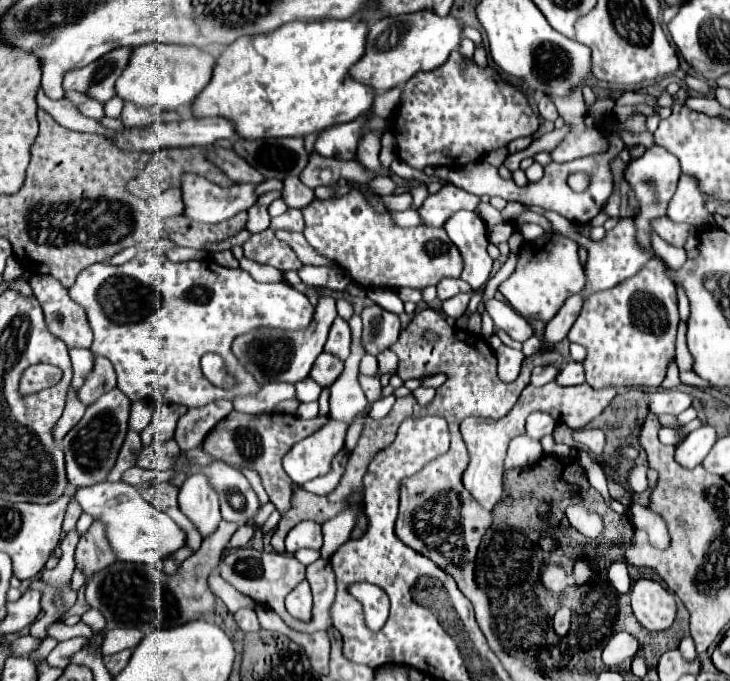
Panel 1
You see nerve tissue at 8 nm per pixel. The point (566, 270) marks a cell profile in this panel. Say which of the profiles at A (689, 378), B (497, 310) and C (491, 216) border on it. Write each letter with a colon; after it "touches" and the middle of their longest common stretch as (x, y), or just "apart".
A: apart
B: touches (516, 312)
C: apart

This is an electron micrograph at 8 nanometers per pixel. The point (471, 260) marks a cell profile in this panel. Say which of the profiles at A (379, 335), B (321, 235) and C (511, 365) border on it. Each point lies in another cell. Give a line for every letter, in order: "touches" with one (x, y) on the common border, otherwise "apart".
A: apart
B: touches (457, 248)
C: apart

